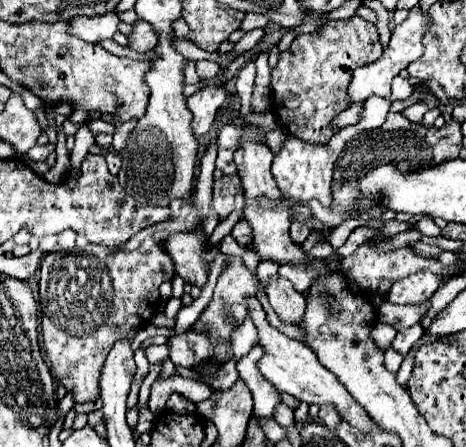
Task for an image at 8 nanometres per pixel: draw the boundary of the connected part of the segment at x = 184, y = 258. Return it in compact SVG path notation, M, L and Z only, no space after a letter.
M198 223L194 231L188 233L176 233L164 239L164 251L170 255L174 261L174 271L180 275L186 283L204 287L206 277L208 277L208 261L204 255L212 249L208 243L206 233L202 231L202 225Z

